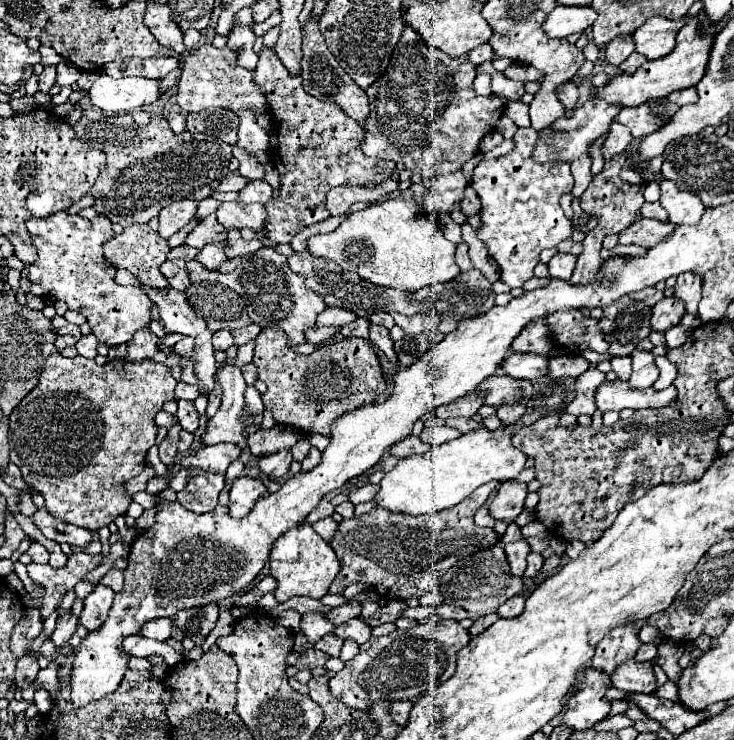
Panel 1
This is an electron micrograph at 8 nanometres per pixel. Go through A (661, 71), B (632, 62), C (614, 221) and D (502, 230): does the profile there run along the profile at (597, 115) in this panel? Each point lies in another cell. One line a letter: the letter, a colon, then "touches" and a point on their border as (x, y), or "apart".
A: touches (606, 102)
B: apart
C: touches (588, 187)
D: touches (553, 161)

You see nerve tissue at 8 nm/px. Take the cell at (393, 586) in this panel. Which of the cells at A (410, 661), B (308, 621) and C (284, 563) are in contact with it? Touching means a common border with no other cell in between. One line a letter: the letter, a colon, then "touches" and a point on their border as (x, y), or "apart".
A: apart
B: apart
C: touches (339, 564)

